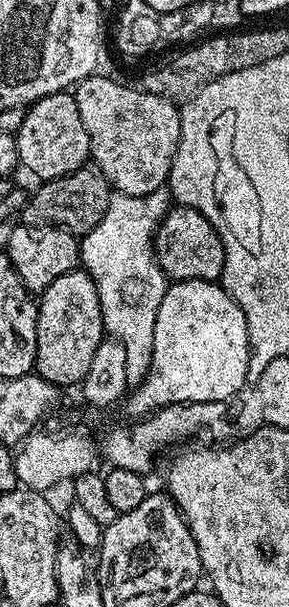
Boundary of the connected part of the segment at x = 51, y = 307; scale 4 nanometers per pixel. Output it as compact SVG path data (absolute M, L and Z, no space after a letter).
M70 270L65 272L65 276L57 276L57 280L53 280L53 284L38 295L37 305L39 315L34 373L60 388L78 387L85 372L89 372L89 364L97 353L97 344L101 344L105 337L97 284L86 270Z

